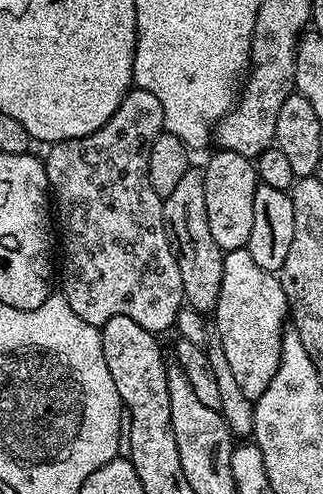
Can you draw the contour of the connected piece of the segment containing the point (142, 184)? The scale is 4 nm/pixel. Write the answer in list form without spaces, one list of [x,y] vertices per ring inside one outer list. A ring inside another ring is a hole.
[[[132,86],[113,117],[109,117],[101,129],[85,137],[53,143],[52,152],[45,161],[53,207],[59,210],[57,235],[61,240],[61,251],[63,247],[61,294],[69,301],[73,313],[94,327],[102,328],[109,317],[133,317],[141,329],[152,333],[170,332],[177,313],[185,305],[181,269],[177,269],[165,233],[163,201],[153,193],[153,185],[149,185],[149,149],[162,131],[163,114],[157,97]]]

